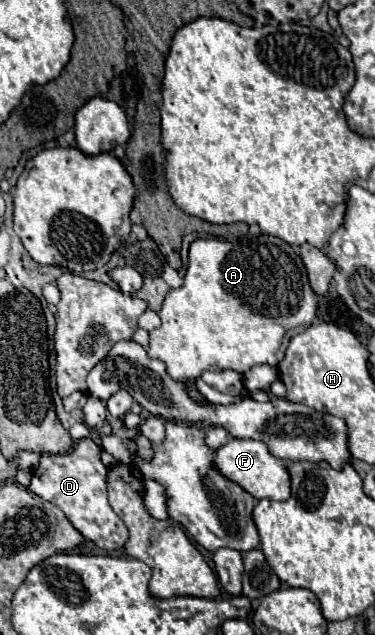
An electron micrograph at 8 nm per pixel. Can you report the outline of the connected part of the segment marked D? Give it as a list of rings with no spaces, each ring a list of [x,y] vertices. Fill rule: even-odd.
[[[82,438],[74,446],[72,452],[66,454],[44,454],[40,466],[32,474],[32,484],[28,486],[40,498],[50,498],[72,522],[72,526],[90,542],[94,542],[102,550],[118,550],[128,540],[128,530],[124,522],[116,516],[116,512],[108,504],[106,496],[106,466],[100,460],[102,448],[90,440]]]

